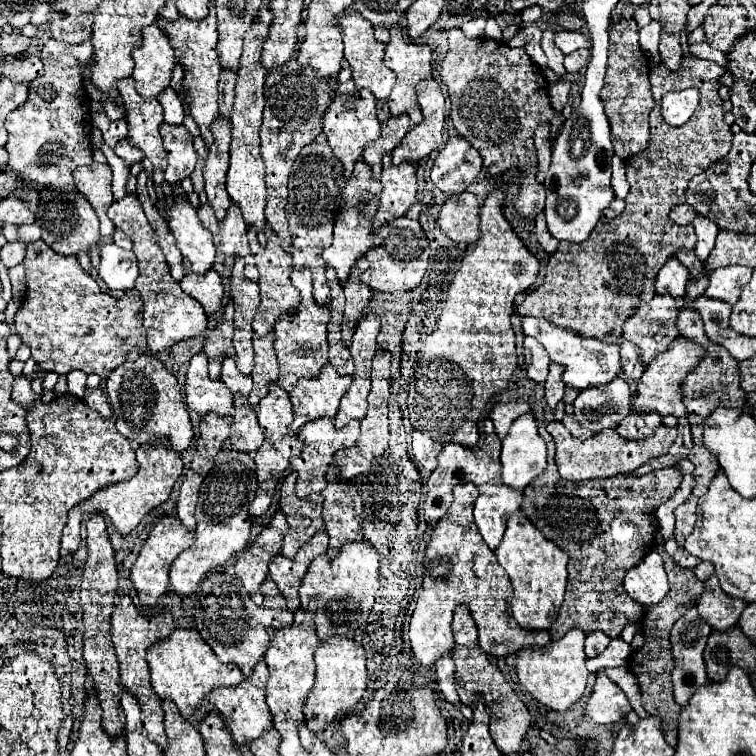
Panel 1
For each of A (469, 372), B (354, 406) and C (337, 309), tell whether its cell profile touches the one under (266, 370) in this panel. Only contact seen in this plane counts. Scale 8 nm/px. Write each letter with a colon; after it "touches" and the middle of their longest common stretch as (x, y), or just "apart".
A: apart
B: apart
C: apart

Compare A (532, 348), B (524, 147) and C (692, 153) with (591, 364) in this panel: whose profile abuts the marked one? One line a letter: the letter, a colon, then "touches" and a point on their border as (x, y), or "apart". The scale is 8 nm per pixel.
A: touches (541, 345)
B: apart
C: touches (570, 328)

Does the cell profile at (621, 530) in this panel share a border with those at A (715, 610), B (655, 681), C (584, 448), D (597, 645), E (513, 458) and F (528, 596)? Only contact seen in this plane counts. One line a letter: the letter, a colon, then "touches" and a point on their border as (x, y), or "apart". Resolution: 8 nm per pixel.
A: apart
B: touches (654, 532)
C: touches (569, 480)
D: touches (601, 631)
E: touches (545, 466)
F: touches (561, 549)

